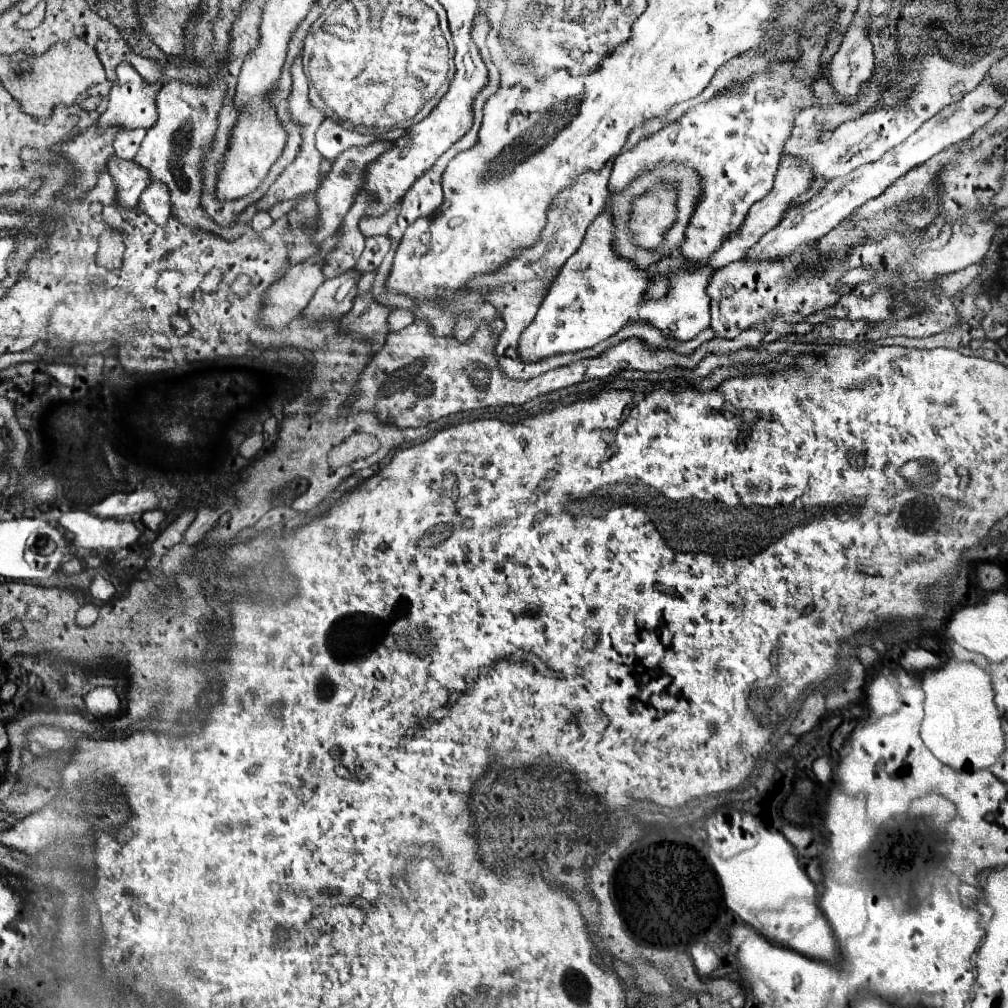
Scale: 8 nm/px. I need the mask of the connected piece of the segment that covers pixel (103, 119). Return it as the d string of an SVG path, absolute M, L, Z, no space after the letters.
M121 62L117 66L117 84L109 94L109 108L99 116L97 126L101 130L107 126L123 126L125 130L153 126L157 120L157 92L161 86L161 82L147 82L129 62Z

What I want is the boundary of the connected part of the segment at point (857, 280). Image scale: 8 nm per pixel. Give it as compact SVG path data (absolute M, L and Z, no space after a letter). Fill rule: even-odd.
M855 268L855 270L851 270L851 272L847 272L845 276L843 276L843 280L837 284L837 288L841 288L843 284L853 284L853 286L857 286L857 284L861 284L861 282L867 282L871 278L871 272L869 270L865 270L865 268Z

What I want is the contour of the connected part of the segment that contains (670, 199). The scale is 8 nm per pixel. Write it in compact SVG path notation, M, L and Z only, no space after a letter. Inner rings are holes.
M657 180L649 192L633 200L629 214L629 230L635 244L645 250L661 248L665 234L677 222L677 186L667 180Z

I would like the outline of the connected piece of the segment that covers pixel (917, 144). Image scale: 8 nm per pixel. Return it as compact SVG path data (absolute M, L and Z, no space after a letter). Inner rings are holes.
M987 76L973 92L963 96L959 102L949 104L943 110L939 110L915 134L911 134L907 140L903 140L895 148L891 148L883 158L869 162L865 166L859 166L845 176L829 180L827 186L823 190L819 190L811 200L807 200L801 206L791 208L785 214L785 218L781 220L781 224L777 228L769 230L769 234L765 234L765 238L761 238L761 242L757 242L757 246L753 246L753 250L749 252L749 258L755 258L755 260L757 258L785 258L785 256L791 256L801 244L819 240L821 236L831 232L841 220L845 220L853 210L857 210L859 206L863 206L865 202L869 202L873 198L881 196L897 178L907 174L911 168L927 162L941 150L967 138L973 130L977 130L985 122L989 122L989 118L993 118L993 114L997 112L997 106L1001 106L1003 100L1005 100L1005 96L1001 94L997 82L991 76Z

